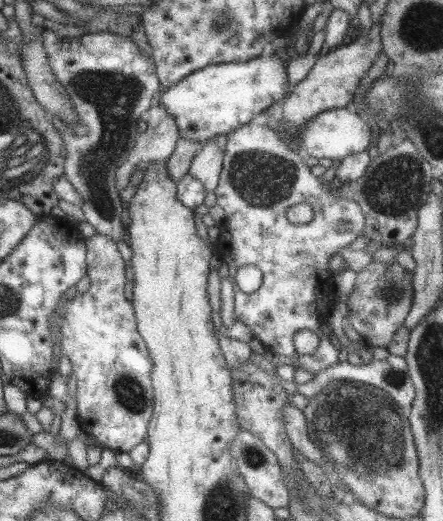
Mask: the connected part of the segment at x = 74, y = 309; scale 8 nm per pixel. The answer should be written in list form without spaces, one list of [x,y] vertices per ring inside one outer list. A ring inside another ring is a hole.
[[[96,233],[85,238],[84,248],[88,289],[82,295],[75,295],[66,305],[55,306],[53,315],[49,316],[51,337],[56,340],[58,332],[60,352],[71,362],[76,378],[75,409],[80,429],[87,436],[94,437],[102,447],[115,452],[128,452],[139,442],[145,441],[147,424],[153,411],[152,359],[138,334],[133,306],[123,294],[127,280],[124,278],[124,261],[116,249],[116,243]]]

